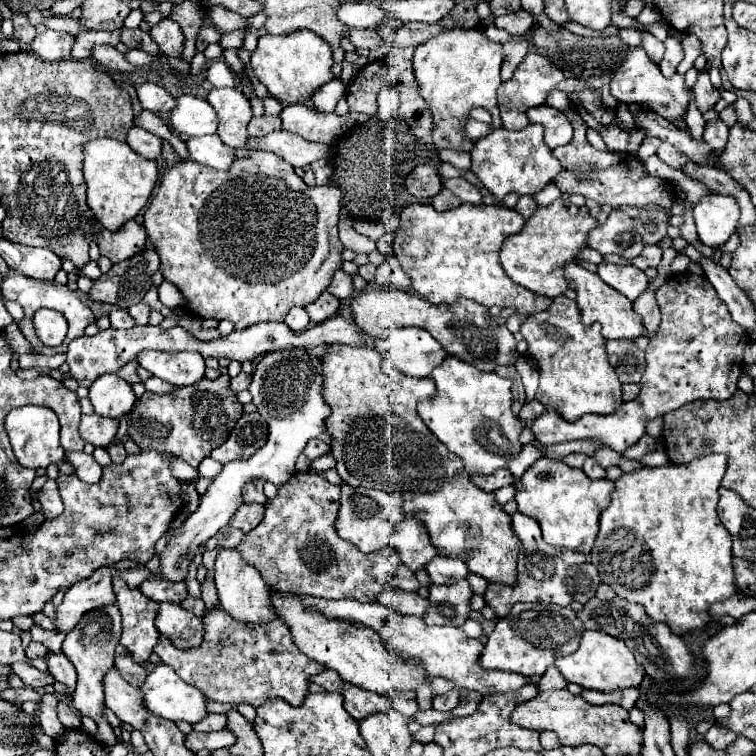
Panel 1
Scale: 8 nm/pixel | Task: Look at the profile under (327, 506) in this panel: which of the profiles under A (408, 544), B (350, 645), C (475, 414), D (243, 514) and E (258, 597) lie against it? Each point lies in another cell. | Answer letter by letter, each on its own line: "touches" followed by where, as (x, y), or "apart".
A: touches (402, 561)
B: touches (286, 592)
C: apart
D: touches (260, 520)
E: touches (253, 567)

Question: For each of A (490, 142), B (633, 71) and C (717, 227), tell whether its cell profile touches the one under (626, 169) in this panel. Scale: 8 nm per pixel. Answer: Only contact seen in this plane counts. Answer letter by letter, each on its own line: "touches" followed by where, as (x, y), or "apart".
A: touches (559, 164)
B: apart
C: apart

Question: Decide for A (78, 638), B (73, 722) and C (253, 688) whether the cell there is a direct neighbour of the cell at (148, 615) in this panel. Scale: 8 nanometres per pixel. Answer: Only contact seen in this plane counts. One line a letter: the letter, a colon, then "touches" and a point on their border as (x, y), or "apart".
A: touches (121, 622)
B: apart
C: touches (157, 643)

